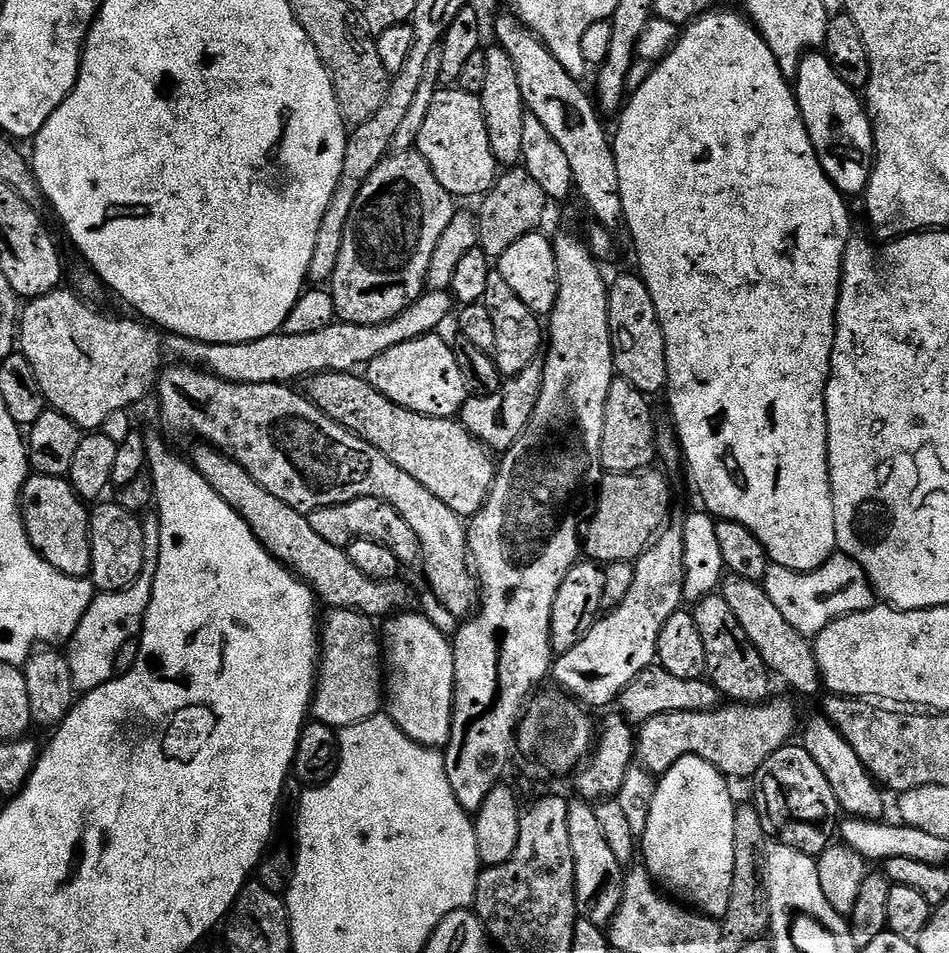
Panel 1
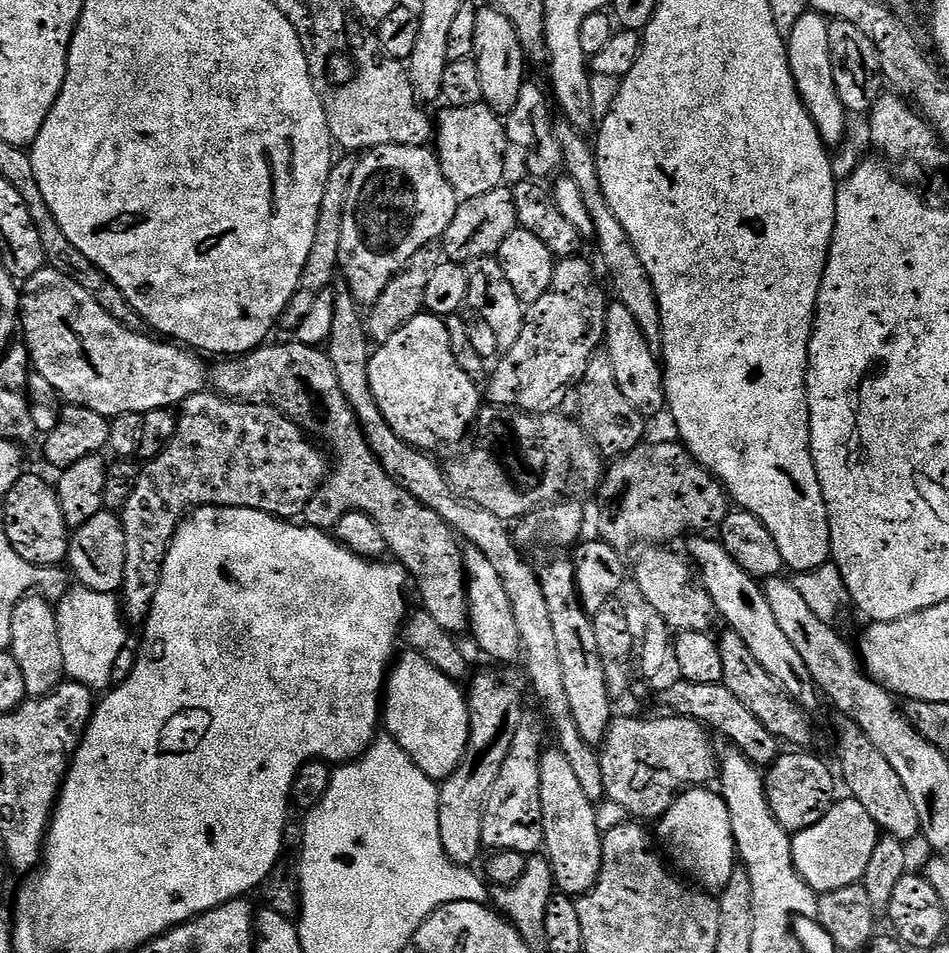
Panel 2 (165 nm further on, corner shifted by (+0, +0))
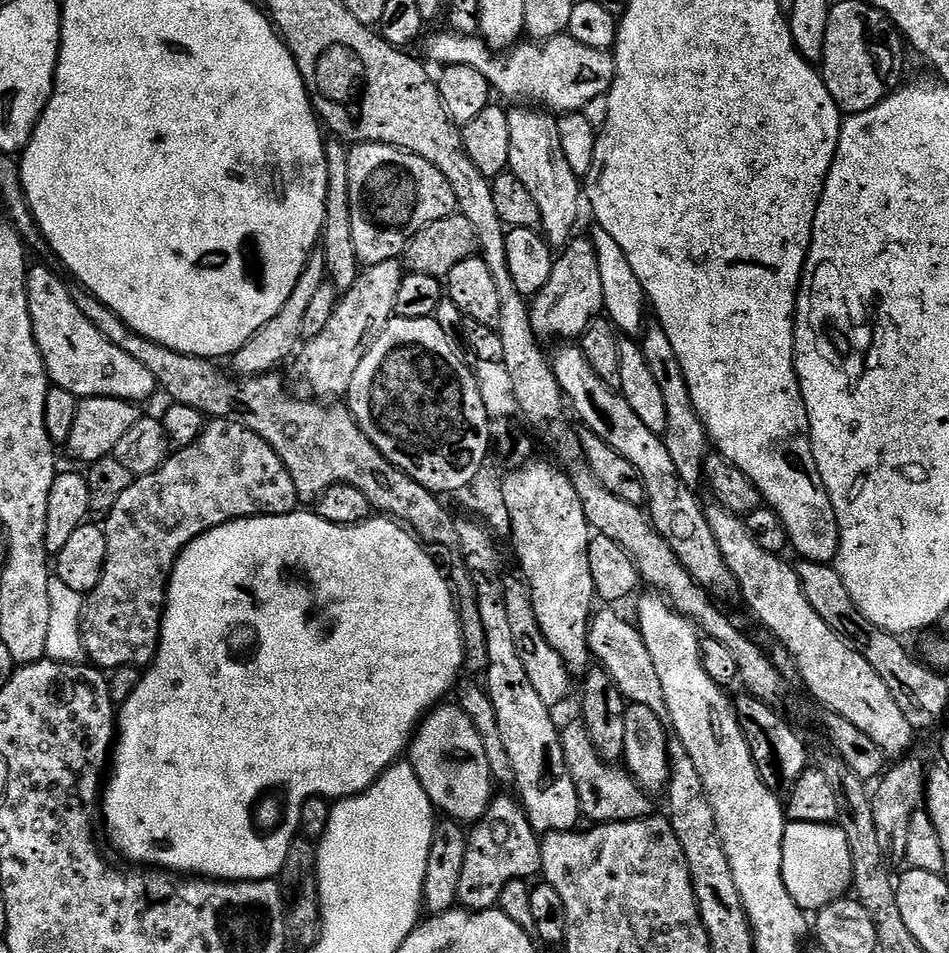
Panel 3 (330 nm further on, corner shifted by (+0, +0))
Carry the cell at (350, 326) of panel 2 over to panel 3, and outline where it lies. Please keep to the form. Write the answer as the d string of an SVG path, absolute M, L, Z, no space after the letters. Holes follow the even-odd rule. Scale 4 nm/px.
M335 138L329 139L324 146L326 154L326 214L322 233L322 251L328 267L327 279L343 294L358 282L362 265L358 250L354 248L354 222L350 222L350 158L349 145Z

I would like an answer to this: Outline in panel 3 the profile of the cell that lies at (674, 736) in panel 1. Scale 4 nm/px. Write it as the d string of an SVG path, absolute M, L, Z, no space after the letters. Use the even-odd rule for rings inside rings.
M576 718L568 725L563 725L560 741L566 754L566 766L570 766L570 774L578 790L578 802L585 821L617 824L627 820L642 820L646 816L653 815L653 797L642 791L636 779L628 773L627 767L613 766L600 757L583 719Z

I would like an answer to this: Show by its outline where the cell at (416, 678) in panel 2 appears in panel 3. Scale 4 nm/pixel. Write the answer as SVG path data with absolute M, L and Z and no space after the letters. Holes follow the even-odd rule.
M444 702L429 711L412 737L406 760L414 774L418 774L418 782L422 782L422 790L426 790L433 809L447 819L471 826L492 805L494 781L490 762L486 762L486 750L482 738L478 738L478 730L474 730L474 722L470 722L459 704Z

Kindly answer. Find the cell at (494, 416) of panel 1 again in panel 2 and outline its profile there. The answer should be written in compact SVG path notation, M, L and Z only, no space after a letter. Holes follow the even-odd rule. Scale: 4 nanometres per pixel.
M564 258L557 263L556 269L554 270L554 278L550 282L548 292L542 294L542 298L531 301L527 305L524 313L524 329L522 330L521 337L518 338L518 342L514 342L512 348L507 349L499 357L496 369L491 369L490 375L487 377L486 385L488 384L488 392L486 388L486 396L488 396L493 405L496 406L515 406L520 409L521 412L533 412L534 414L546 414L547 412L554 412L563 409L564 403L568 400L568 395L573 395L574 389L579 385L580 381L583 380L586 374L586 366L590 366L594 353L604 344L604 327L606 326L606 314L608 313L608 305L610 303L609 297L604 297L604 288L596 281L596 272L591 268L590 265L584 261L584 258Z

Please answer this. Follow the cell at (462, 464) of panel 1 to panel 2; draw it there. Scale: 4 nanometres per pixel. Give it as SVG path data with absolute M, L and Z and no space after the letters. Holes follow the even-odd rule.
M515 406L481 407L478 417L480 437L465 460L456 460L452 465L447 465L449 482L464 499L482 506L482 510L490 510L490 514L498 514L498 518L506 522L519 521L529 512L567 497L564 496L567 492L595 493L604 479L605 461L600 451L592 445L592 439L584 431L583 423L579 419L571 420L564 414L560 410L546 414L521 412Z

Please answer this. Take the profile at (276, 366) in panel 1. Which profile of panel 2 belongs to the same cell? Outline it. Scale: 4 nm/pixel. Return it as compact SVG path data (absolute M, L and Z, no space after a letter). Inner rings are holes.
M45 266L38 270L38 274L23 281L18 324L22 336L24 332L22 340L35 375L46 378L46 382L58 390L65 405L86 406L86 410L94 410L94 414L109 418L131 412L143 414L159 408L175 409L186 398L205 391L210 384L209 365L204 365L195 351L152 334L143 336L143 331L118 322L118 318L106 314L95 298L78 286L78 282L66 278L66 274L51 266Z

